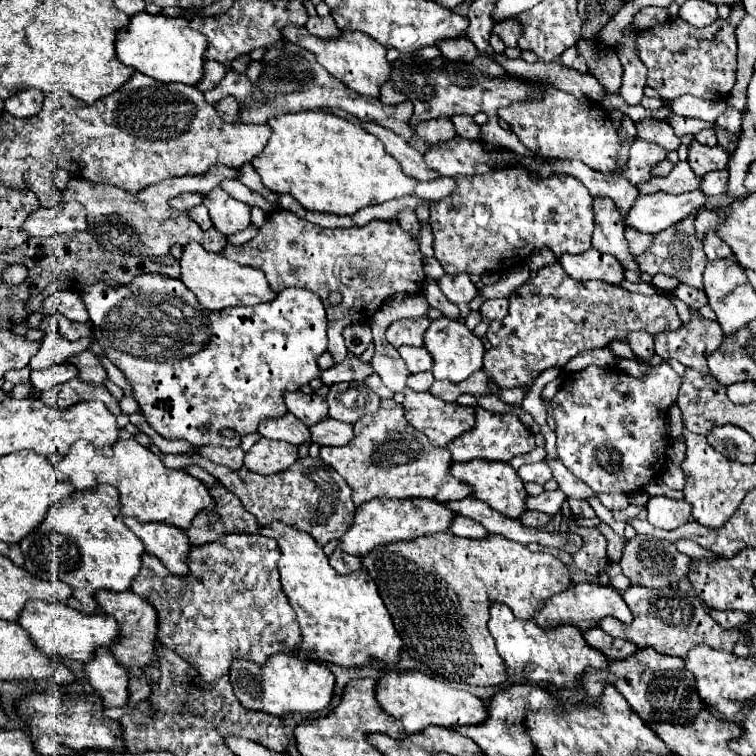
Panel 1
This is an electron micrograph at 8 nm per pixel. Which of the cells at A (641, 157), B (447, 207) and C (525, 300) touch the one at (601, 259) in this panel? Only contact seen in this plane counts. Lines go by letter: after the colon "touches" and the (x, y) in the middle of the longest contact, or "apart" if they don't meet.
A: apart
B: touches (572, 252)
C: touches (584, 280)

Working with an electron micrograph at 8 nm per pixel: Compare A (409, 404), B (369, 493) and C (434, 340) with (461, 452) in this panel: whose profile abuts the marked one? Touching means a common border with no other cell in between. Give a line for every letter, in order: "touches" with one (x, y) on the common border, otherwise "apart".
A: touches (465, 431)
B: touches (449, 453)
C: apart

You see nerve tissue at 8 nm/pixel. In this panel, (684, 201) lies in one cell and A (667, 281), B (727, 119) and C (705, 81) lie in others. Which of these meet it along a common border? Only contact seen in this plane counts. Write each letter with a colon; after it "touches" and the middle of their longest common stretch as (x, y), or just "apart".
A: apart
B: apart
C: apart

